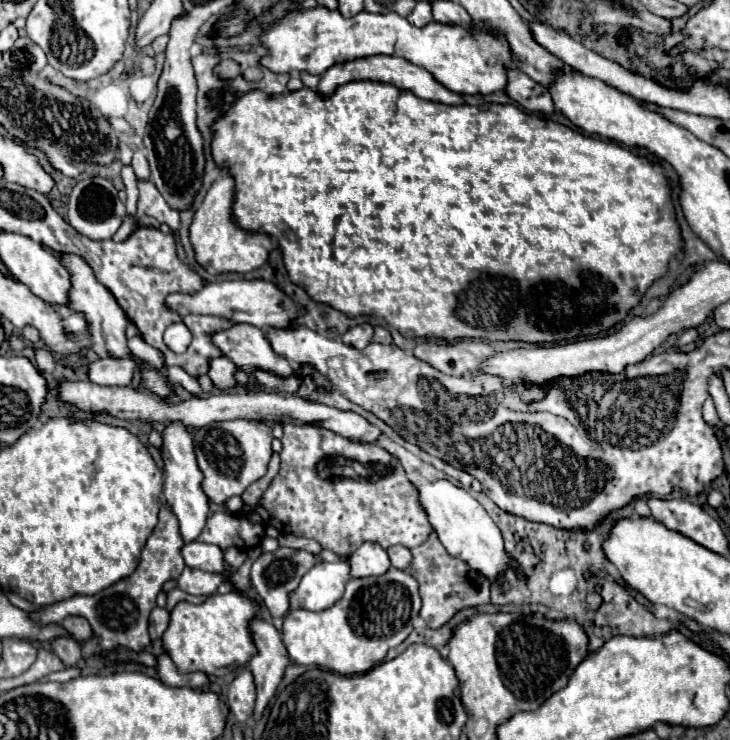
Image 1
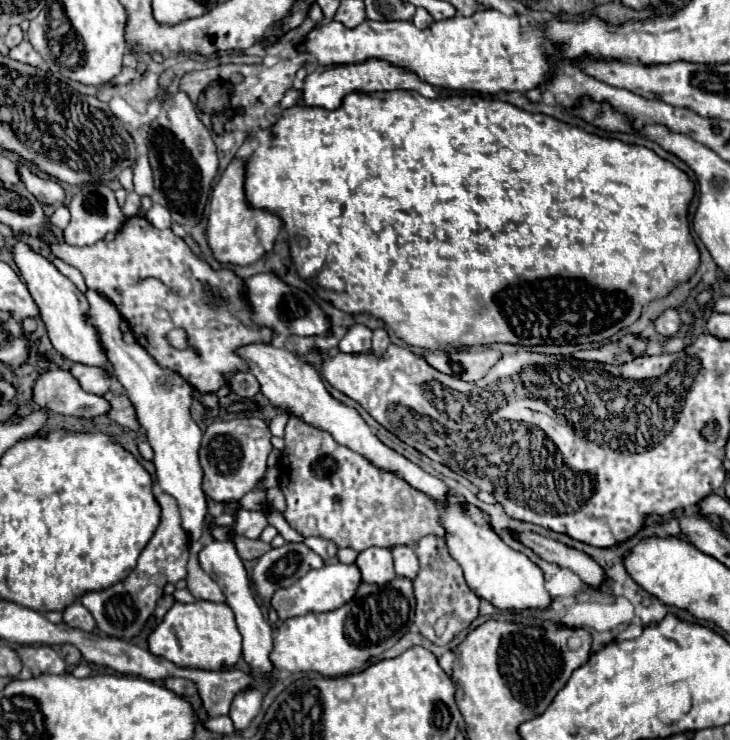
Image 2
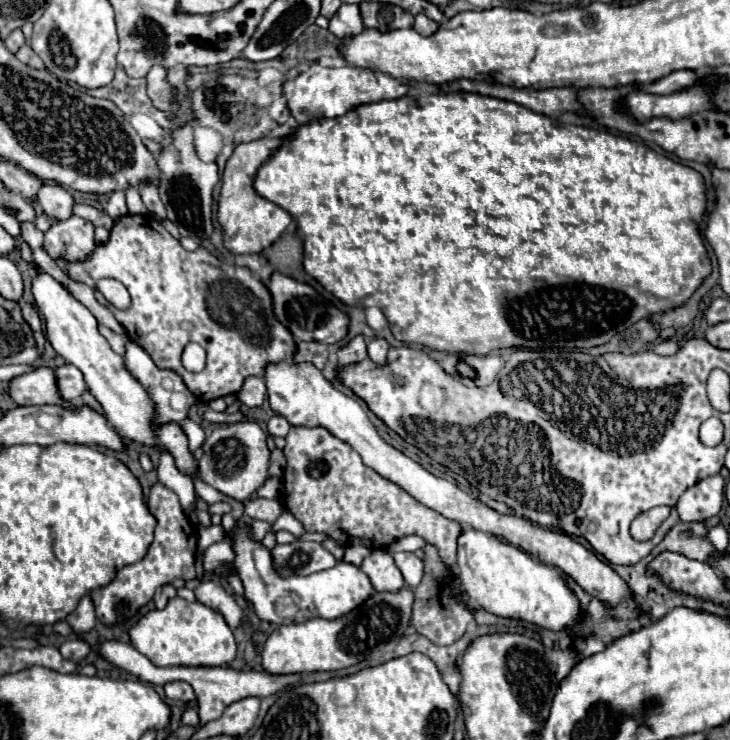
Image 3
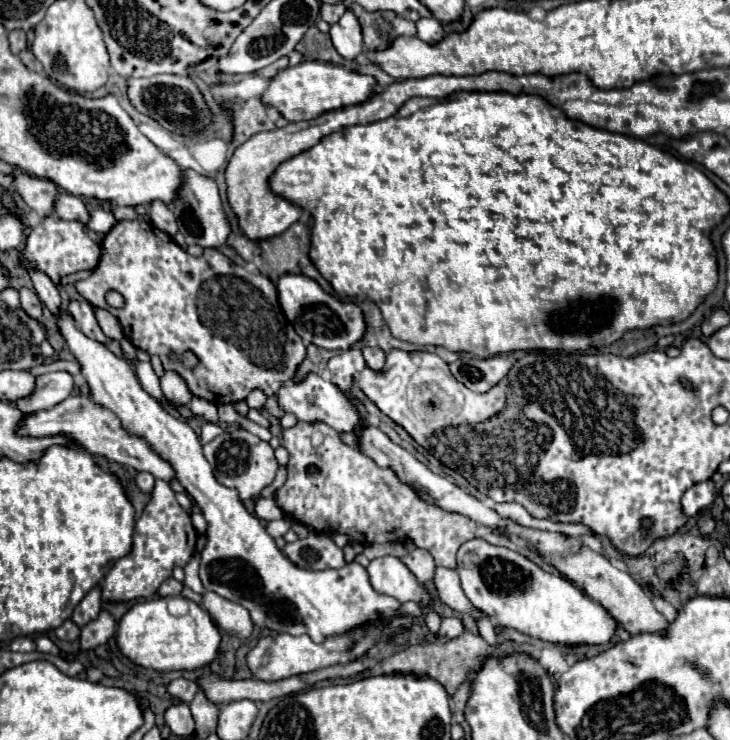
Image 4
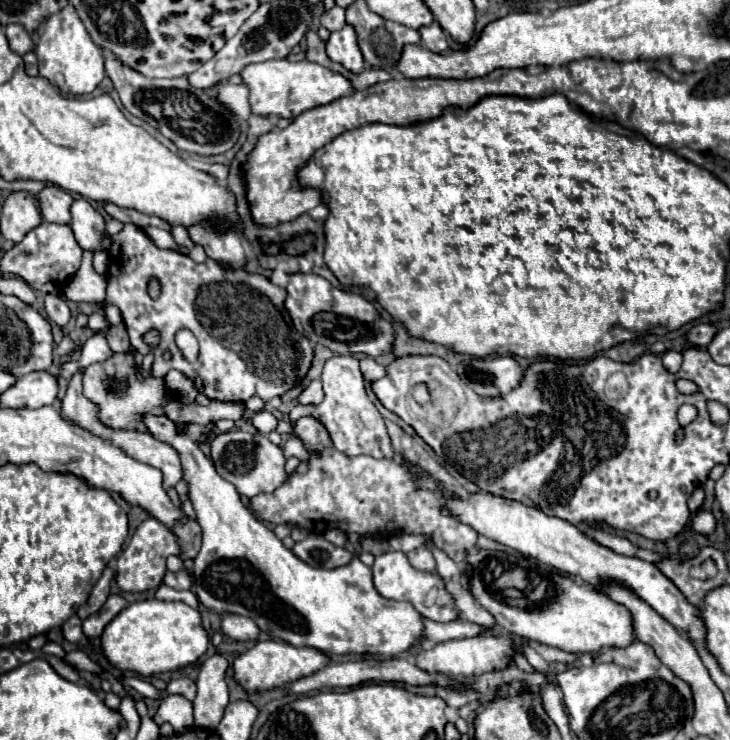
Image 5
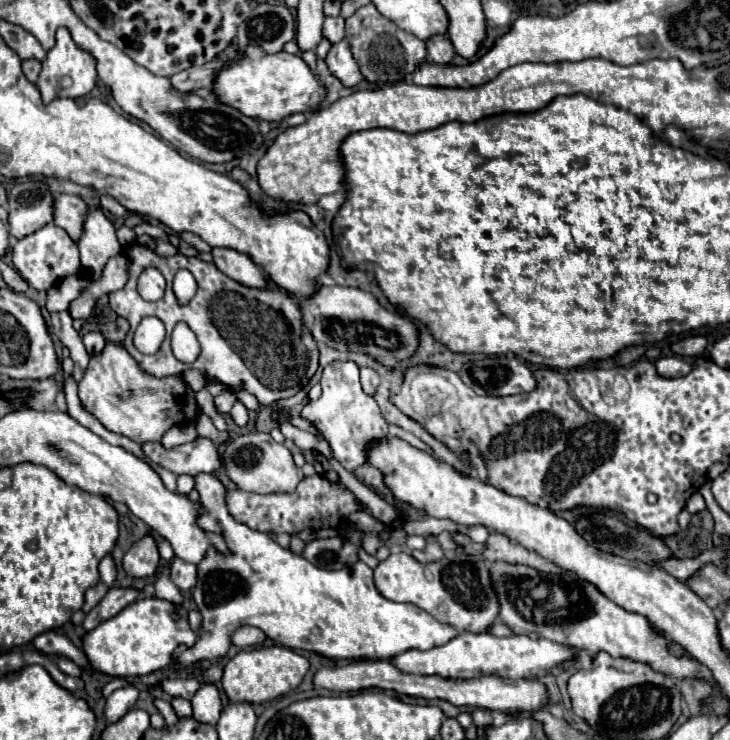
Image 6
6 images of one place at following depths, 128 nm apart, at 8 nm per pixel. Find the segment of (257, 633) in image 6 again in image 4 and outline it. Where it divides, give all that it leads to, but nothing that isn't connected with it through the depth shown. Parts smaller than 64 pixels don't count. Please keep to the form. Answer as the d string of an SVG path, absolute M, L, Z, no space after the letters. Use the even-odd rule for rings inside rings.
M204 592L202 604L210 612L210 616L216 620L220 630L224 630L236 638L248 638L252 634L254 624L250 620L248 610L242 608L240 604L230 602L214 592Z

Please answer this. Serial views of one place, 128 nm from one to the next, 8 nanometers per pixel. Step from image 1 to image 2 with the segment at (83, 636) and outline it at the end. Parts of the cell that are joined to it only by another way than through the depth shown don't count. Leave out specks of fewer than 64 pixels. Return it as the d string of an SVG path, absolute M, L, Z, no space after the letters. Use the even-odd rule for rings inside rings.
M74 602L72 606L68 606L64 610L64 622L68 626L78 628L78 630L84 630L84 632L92 632L96 628L96 622L94 622L92 614L80 602Z

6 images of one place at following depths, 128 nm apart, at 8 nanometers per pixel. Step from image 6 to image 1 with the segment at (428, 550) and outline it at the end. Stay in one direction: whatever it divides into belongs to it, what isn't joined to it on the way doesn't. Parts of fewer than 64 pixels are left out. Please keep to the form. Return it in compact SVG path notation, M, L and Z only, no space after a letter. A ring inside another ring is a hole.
M392 546L388 548L388 556L392 560L392 566L398 570L408 570L410 562L412 562L412 552L404 546Z

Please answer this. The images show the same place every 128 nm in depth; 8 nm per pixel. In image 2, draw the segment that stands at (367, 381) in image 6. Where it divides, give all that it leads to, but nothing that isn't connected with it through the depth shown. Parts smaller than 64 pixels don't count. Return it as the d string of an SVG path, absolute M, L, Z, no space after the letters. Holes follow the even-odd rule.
M384 328L374 330L374 334L372 334L372 352L376 352L376 356L382 356L386 352L388 344L390 344L390 338L388 338L386 330Z

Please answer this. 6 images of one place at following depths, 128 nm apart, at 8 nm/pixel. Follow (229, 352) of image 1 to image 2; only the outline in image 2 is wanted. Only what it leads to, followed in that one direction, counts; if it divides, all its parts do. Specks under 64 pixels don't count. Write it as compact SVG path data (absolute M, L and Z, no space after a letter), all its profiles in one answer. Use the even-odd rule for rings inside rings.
M250 344L238 350L238 354L250 364L250 372L258 378L260 386L262 386L262 394L270 400L270 404L274 408L280 408L282 412L296 416L300 420L304 420L306 424L326 430L332 434L332 438L348 448L352 448L354 452L358 452L360 456L364 456L372 466L392 472L398 478L402 478L406 484L410 484L412 488L424 492L428 498L436 500L438 504L446 504L446 498L452 494L452 490L436 476L424 472L420 466L416 466L414 462L410 462L408 458L404 458L402 454L394 452L392 448L384 446L368 428L368 424L364 422L364 418L358 414L356 408L342 404L340 400L336 400L324 386L318 370L308 364L304 358L300 358L294 352L288 350L280 350L274 348L272 344Z

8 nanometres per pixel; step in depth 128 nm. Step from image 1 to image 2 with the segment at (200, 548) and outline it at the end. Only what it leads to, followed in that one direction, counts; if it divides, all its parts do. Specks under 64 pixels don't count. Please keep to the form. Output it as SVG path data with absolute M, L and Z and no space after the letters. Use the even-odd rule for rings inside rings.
M212 540L208 546L202 548L200 552L200 566L202 570L212 576L212 580L222 588L224 596L226 596L226 604L232 608L234 616L236 616L236 624L238 630L242 634L242 646L244 646L244 660L248 662L248 666L256 672L256 674L268 674L272 672L272 662L270 662L270 650L272 650L272 628L270 624L264 620L264 614L252 594L250 588L250 580L248 574L244 570L244 564L232 544L232 540Z

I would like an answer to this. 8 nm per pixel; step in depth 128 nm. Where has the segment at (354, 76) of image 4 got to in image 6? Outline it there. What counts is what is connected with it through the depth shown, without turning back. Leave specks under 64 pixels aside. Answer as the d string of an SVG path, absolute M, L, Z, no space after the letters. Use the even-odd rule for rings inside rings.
M248 48L244 60L232 60L228 68L222 68L212 82L212 94L220 102L240 110L244 116L266 122L282 122L296 112L316 112L320 102L326 98L326 90L318 82L318 76L298 54L266 54L260 52L260 48Z

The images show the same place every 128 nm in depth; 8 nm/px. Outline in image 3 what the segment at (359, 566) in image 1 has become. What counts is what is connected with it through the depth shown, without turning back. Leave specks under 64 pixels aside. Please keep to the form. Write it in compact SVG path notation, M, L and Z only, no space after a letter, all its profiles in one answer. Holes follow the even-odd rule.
M372 550L372 554L362 562L362 570L378 592L398 592L406 586L402 572L396 568L394 558L388 552Z

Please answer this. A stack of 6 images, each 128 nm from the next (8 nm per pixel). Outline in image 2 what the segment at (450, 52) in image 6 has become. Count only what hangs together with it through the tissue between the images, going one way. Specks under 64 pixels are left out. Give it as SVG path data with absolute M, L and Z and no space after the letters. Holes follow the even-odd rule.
M416 8L416 14L414 14L414 26L416 28L420 28L420 30L424 30L424 28L428 28L434 20L432 20L432 16L424 10L424 8Z

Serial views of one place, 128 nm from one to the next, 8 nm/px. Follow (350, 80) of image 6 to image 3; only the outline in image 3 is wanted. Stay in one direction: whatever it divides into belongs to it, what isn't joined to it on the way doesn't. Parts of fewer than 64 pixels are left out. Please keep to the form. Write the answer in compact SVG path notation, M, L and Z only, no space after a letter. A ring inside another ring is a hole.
M342 4L336 16L330 20L328 28L336 38L352 38L364 30L362 18L360 18L360 8L356 4Z

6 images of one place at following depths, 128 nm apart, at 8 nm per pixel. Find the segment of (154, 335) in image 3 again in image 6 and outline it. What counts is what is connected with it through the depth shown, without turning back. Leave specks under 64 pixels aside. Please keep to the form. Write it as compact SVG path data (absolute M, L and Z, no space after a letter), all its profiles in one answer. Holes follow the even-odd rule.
M132 244L124 252L132 260L130 278L122 290L110 294L112 310L130 322L132 336L144 316L158 316L166 324L166 338L160 346L160 352L152 356L138 352L132 344L132 336L126 336L124 340L124 348L128 350L128 354L136 358L136 362L146 372L162 378L172 374L184 374L190 368L198 368L206 374L206 378L216 378L218 382L228 384L232 392L246 388L258 398L262 406L268 406L276 400L290 398L296 392L300 392L318 370L318 346L312 340L308 328L304 328L298 304L286 292L272 288L246 288L234 282L232 278L224 276L214 264L198 258L188 258L184 254L160 258L140 244ZM148 266L160 268L160 272L166 278L166 294L156 302L146 302L136 292L136 280L140 272ZM180 268L190 270L198 282L198 294L186 306L178 306L172 292L172 278ZM178 322L186 322L198 336L198 342L202 346L202 356L198 356L194 364L184 364L176 360L176 356L170 350L170 332Z

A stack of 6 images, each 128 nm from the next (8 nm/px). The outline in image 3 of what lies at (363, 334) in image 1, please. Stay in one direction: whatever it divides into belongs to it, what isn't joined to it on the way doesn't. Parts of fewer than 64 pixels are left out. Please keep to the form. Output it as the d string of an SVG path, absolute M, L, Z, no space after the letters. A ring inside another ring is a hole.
M356 336L354 340L350 340L344 348L338 350L338 366L348 366L348 364L356 364L362 362L368 352L366 352L366 342L362 336Z

